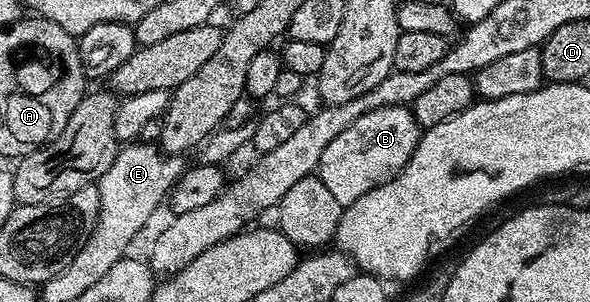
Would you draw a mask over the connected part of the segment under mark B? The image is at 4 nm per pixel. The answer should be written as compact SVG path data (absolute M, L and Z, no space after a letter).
M408 106L374 108L366 112L366 116L358 116L358 120L354 120L354 124L346 128L346 132L334 136L334 140L326 144L318 177L340 206L354 204L358 196L374 192L374 188L394 180L394 176L398 176L402 168L406 168L410 156L414 156L421 133L422 128Z

